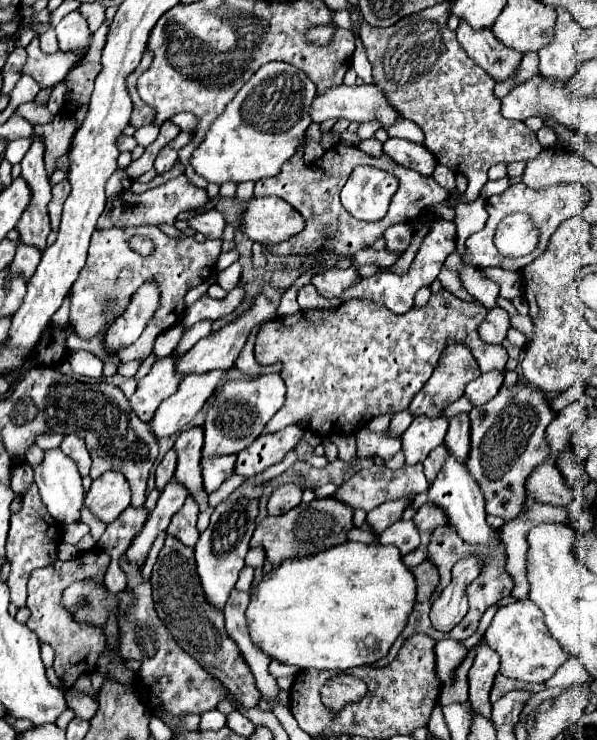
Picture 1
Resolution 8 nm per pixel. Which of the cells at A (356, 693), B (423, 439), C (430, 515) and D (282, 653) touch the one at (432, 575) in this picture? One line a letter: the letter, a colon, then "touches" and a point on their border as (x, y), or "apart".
A: apart
B: apart
C: apart
D: touches (415, 583)

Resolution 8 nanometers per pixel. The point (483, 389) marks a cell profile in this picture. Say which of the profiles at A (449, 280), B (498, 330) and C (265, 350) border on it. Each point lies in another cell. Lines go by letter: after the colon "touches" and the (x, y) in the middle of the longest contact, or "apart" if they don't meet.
A: apart
B: apart
C: touches (493, 370)

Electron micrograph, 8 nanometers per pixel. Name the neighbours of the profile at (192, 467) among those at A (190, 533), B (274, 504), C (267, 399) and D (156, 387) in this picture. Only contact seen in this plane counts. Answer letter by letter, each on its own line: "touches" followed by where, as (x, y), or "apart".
A: touches (195, 501)
B: apart
C: touches (203, 441)
D: apart

